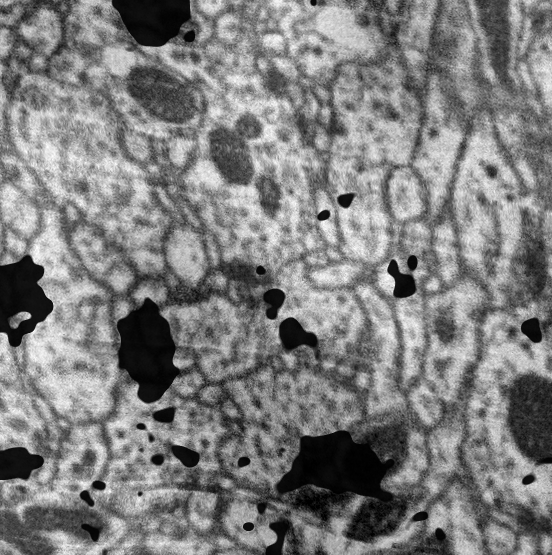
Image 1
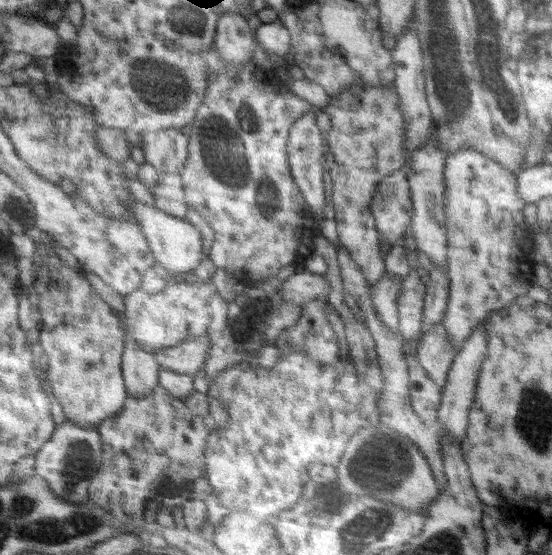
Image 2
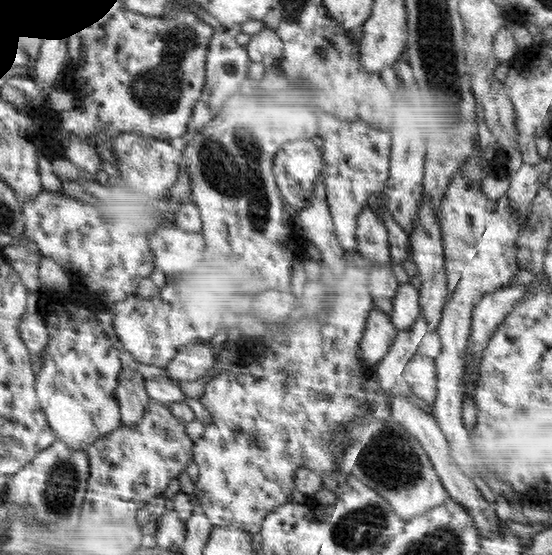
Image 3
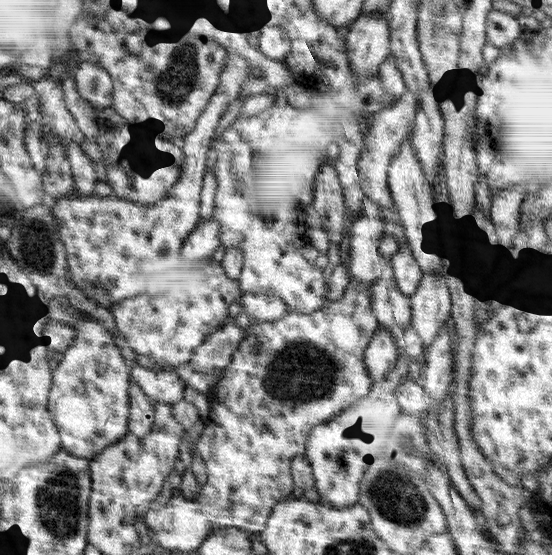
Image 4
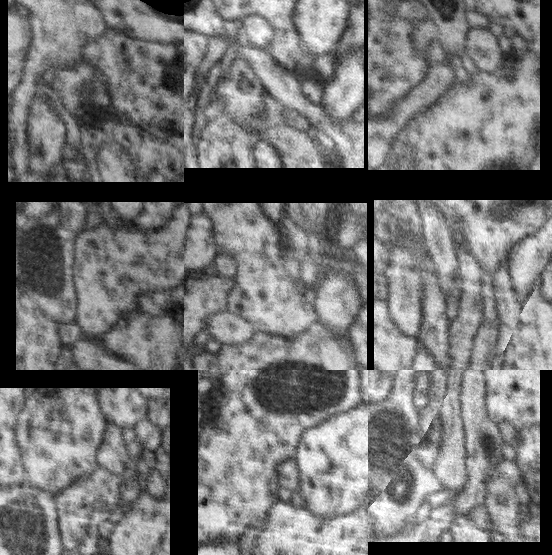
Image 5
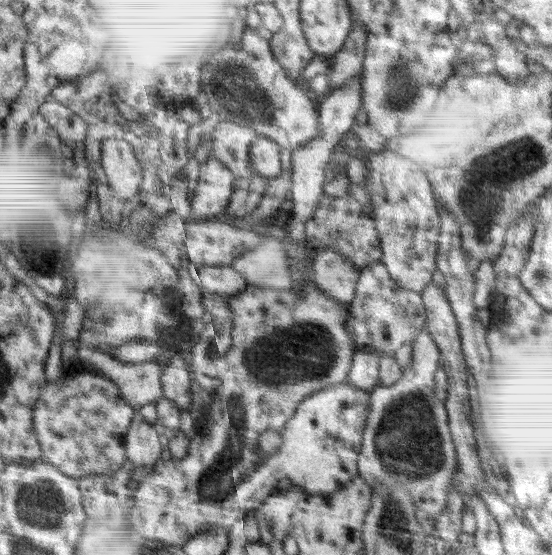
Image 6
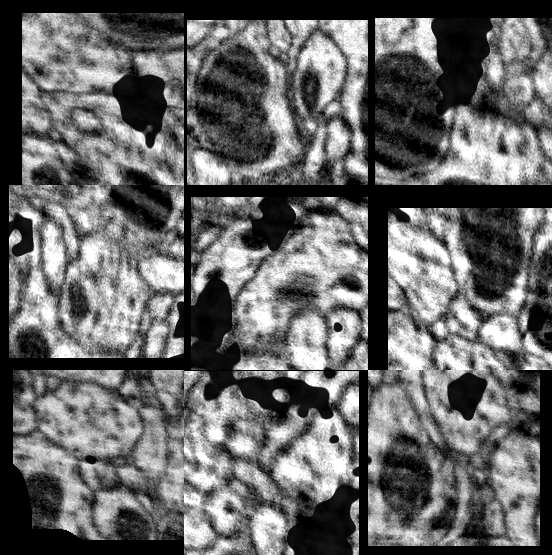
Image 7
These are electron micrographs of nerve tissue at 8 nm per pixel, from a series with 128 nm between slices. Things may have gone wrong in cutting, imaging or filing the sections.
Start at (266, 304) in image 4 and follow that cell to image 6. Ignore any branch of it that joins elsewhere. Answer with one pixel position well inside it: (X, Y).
(221, 279)

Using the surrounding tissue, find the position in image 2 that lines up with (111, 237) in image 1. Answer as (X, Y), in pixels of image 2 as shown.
(109, 235)

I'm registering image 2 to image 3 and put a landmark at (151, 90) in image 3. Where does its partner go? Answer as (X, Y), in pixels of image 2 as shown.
(157, 78)

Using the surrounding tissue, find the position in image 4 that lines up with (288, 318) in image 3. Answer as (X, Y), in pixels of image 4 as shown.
(298, 318)

